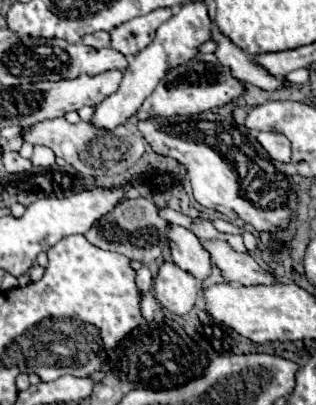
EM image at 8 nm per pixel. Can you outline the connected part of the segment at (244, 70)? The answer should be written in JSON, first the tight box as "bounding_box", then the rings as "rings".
{"bounding_box":[212,29,280,91],"rings":[[[214,29],[212,33],[212,39],[218,43],[218,49],[216,49],[216,57],[218,61],[228,67],[232,71],[232,75],[236,79],[240,79],[242,83],[250,83],[250,85],[256,85],[260,89],[266,89],[266,91],[274,91],[274,89],[280,89],[280,79],[276,79],[274,75],[270,75],[268,71],[264,71],[260,65],[254,65],[250,61],[250,55],[244,53],[240,47],[236,47],[228,37],[224,37],[220,31]]]}

